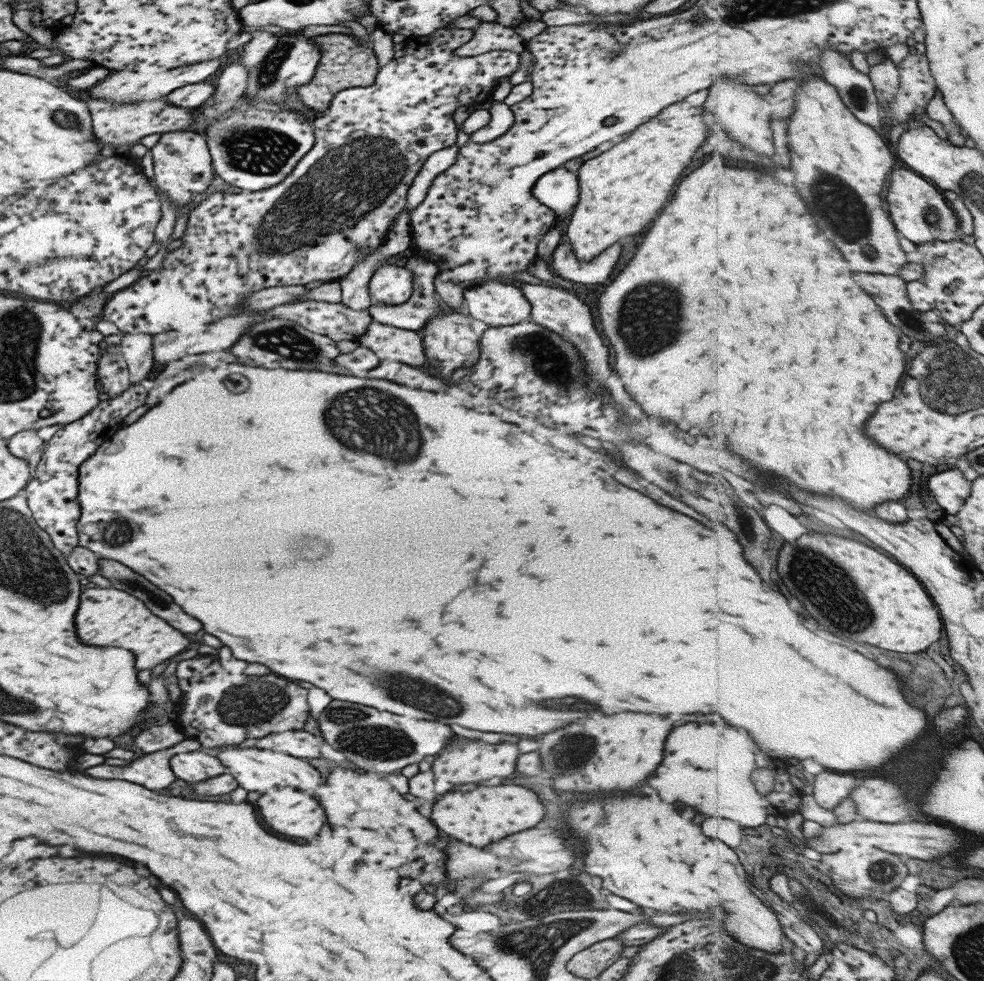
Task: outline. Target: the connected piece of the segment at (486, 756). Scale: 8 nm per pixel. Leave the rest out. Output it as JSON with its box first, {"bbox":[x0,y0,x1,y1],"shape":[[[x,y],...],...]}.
{"bbox":[434,736,520,801],"shape":[[[454,736],[450,740],[450,750],[444,750],[440,754],[440,758],[434,760],[434,784],[435,784],[435,801],[438,798],[456,789],[463,784],[472,784],[472,782],[480,782],[480,780],[488,780],[488,778],[506,778],[516,770],[516,758],[520,756],[518,748],[502,742],[502,744],[484,744],[484,742],[468,742],[462,736]]]}

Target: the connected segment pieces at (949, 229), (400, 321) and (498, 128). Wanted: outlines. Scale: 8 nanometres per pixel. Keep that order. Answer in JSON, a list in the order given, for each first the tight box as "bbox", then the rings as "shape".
[{"bbox":[888,168,964,244],"shape":[[[898,168],[894,172],[894,184],[891,184],[888,198],[892,204],[895,223],[900,232],[913,243],[926,244],[937,240],[950,242],[964,237],[961,234],[961,218],[946,200],[945,192],[920,173]]]},{"bbox":[368,255,443,332],"shape":[[[416,255],[409,257],[405,266],[410,272],[417,275],[413,281],[413,293],[411,297],[406,302],[397,305],[390,303],[371,304],[368,308],[368,312],[374,322],[420,332],[428,320],[441,315],[443,309],[434,286],[434,277],[436,277],[439,270],[434,262],[430,262],[430,259],[424,259],[422,256]]]},{"bbox":[469,101,515,144],"shape":[[[493,101],[492,108],[489,108],[491,119],[490,122],[470,134],[469,142],[475,144],[484,144],[484,142],[492,142],[496,138],[504,135],[505,132],[510,130],[510,127],[514,124],[515,116],[511,107],[504,104],[503,101]]]}]

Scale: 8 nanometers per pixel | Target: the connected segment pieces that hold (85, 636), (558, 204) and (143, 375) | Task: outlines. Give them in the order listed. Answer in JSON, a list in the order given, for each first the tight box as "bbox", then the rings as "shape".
[{"bbox":[76,585,190,670],"shape":[[[89,585],[80,595],[80,608],[76,612],[76,634],[88,646],[118,646],[126,648],[136,658],[136,670],[150,670],[160,662],[182,652],[190,640],[166,620],[154,616],[142,600],[117,588]]]},{"bbox":[531,167,580,226],"shape":[[[559,167],[540,176],[531,193],[541,204],[554,210],[558,220],[567,226],[569,216],[580,200],[576,170],[569,172]]]},{"bbox":[121,333,154,385],"shape":[[[124,333],[121,336],[124,360],[128,365],[132,385],[148,384],[148,374],[154,359],[152,356],[152,334]]]}]

